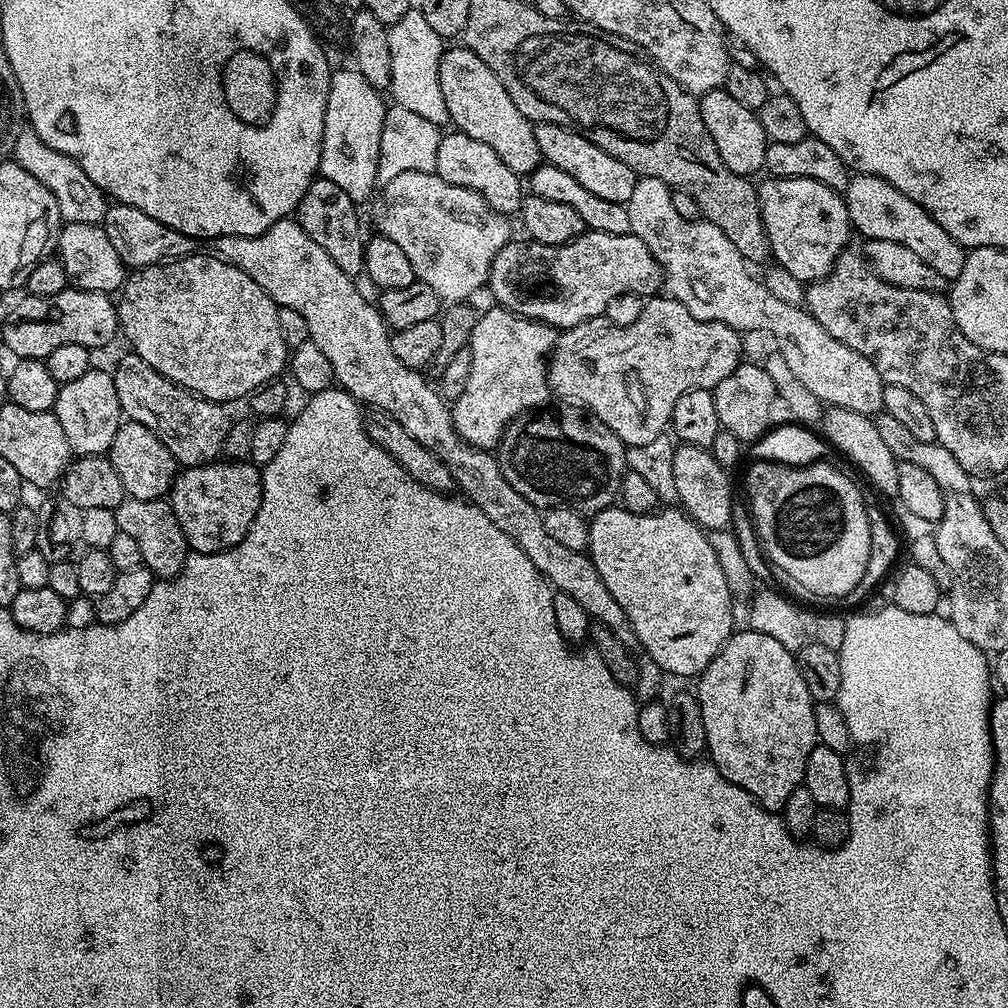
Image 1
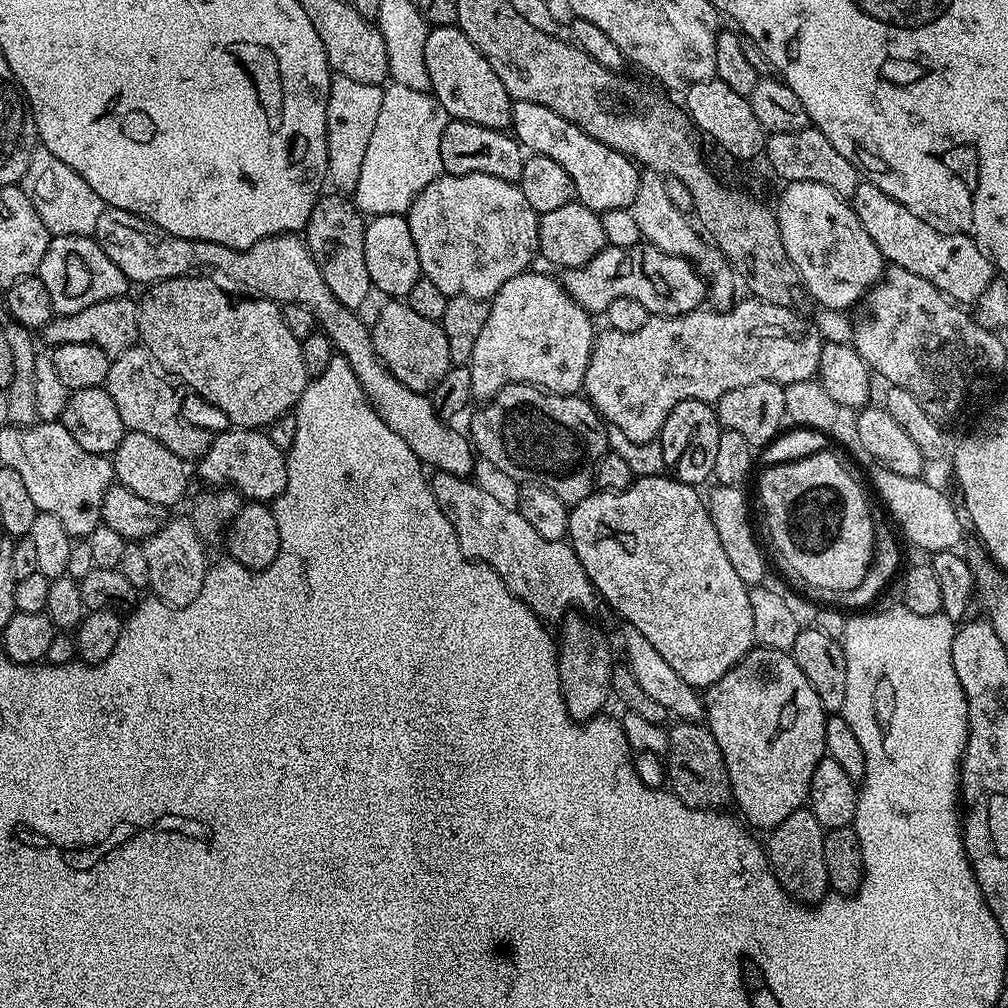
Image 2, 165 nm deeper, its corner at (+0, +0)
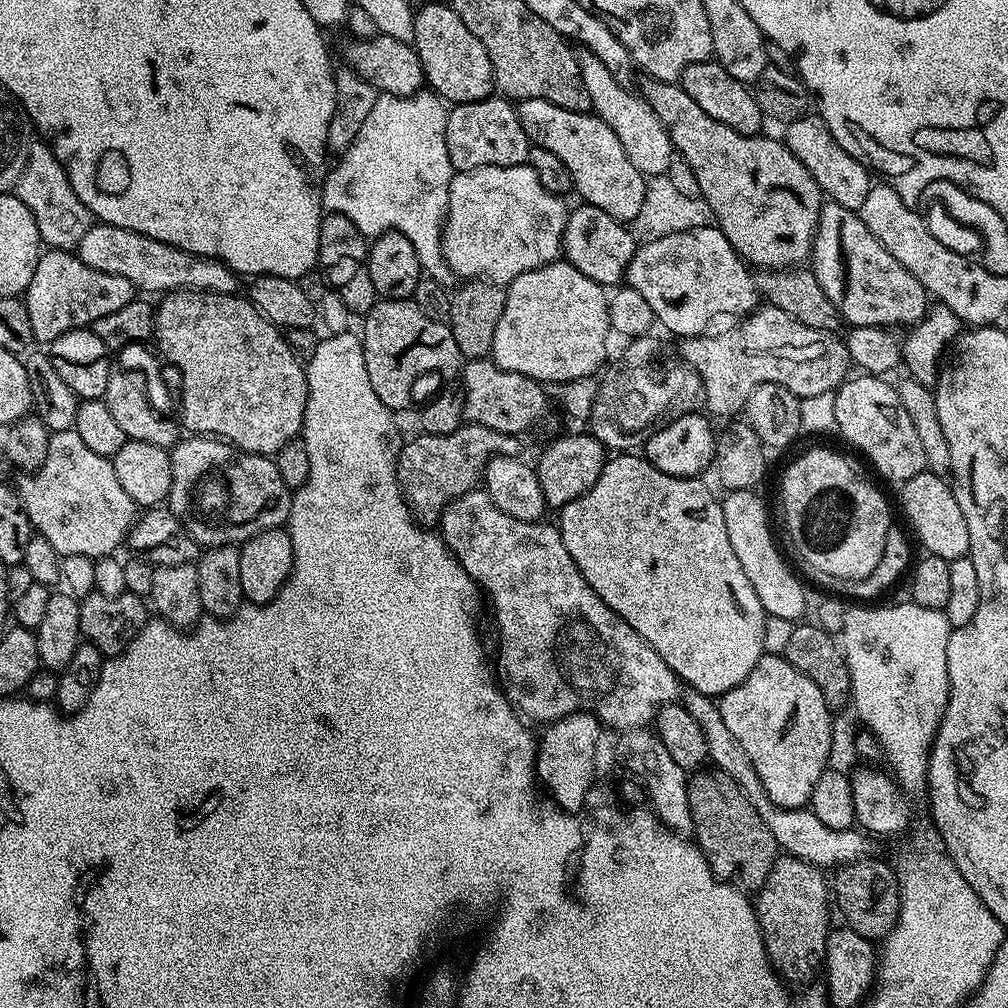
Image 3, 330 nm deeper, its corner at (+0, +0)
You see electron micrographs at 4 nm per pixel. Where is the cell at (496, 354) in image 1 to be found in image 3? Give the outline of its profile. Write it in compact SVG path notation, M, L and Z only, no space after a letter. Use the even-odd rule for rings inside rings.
M563 258L538 270L518 274L505 291L505 306L495 327L491 360L497 368L529 376L531 380L549 380L555 386L569 380L595 377L605 367L604 355L608 352L608 298L605 285L586 278L582 270L574 270L574 266Z

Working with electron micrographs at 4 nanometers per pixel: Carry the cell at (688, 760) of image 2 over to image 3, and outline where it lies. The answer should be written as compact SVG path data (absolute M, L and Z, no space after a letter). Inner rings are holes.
M700 770L688 781L688 805L692 815L692 832L695 843L704 851L708 865L718 880L727 880L741 890L759 890L767 880L771 868L778 857L778 845L774 834L770 834L770 826L762 822L758 810L750 806L750 798L742 794L742 786L734 782L725 772L719 770Z

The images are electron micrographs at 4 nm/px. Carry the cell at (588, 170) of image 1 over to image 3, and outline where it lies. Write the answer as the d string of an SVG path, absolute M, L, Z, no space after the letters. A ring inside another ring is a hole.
M542 98L519 101L516 104L516 113L518 122L522 122L522 130L526 130L529 145L550 150L550 154L555 154L564 163L566 170L570 170L575 195L580 195L579 199L583 203L598 206L598 210L606 210L610 218L621 222L630 222L638 214L638 210L642 210L642 198L646 195L646 178L638 170L634 170L634 162L626 158L626 150L622 150L622 142L618 142L614 130L610 130L610 126L606 126L602 118L598 118L591 111L566 110Z

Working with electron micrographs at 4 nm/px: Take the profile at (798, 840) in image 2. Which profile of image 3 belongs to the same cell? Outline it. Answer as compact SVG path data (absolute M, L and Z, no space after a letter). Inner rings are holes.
M787 854L779 855L754 900L768 960L785 983L810 981L824 961L830 922L830 884L823 869Z

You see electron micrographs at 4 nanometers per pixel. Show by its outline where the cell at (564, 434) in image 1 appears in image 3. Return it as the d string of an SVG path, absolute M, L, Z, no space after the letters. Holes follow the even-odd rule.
M491 358L469 359L462 368L462 387L464 390L464 419L465 421L490 426L490 430L505 432L511 436L520 436L528 432L544 416L548 408L548 400L544 397L541 381L531 380L529 376L507 372L497 368Z

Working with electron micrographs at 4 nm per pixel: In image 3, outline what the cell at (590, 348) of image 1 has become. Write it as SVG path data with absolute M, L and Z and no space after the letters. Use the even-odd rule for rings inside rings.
M760 306L757 307L756 311L748 313L747 316L743 317L739 322L733 323L736 324L733 328L728 328L725 332L720 332L717 336L712 336L713 334L701 334L699 336L689 336L687 338L681 339L680 344L680 353L678 353L679 359L683 363L696 369L696 373L700 375L700 383L702 385L702 400L708 403L708 408L716 416L728 416L724 418L732 418L732 416L743 409L745 402L750 398L750 394L754 394L754 390L758 386L763 384L781 384L786 386L786 390L790 390L795 394L797 398L803 398L805 396L823 394L826 391L833 391L840 387L844 383L846 377L849 375L848 368L850 369L850 361L848 358L848 346L843 339L839 340L839 335L823 331L818 328L811 328L806 326L802 322L798 322L790 314L786 314L782 310L771 306Z

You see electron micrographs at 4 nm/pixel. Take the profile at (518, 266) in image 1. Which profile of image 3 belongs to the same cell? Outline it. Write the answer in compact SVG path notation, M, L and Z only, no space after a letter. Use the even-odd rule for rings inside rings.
M713 226L710 228L695 228L694 230L686 230L678 234L670 234L666 238L658 238L649 244L640 244L636 249L634 258L630 262L626 273L627 287L638 290L638 294L642 294L642 298L646 298L650 310L654 310L656 315L656 324L659 327L664 327L666 331L673 332L676 338L687 338L689 336L699 336L709 331L708 323L711 322L715 316L736 316L732 318L743 318L750 312L756 311L758 305L761 303L762 297L756 290L756 282L753 273L750 271L749 265L741 260L740 255L734 250L734 246L730 246L730 242L726 238L726 234L722 234L720 229Z

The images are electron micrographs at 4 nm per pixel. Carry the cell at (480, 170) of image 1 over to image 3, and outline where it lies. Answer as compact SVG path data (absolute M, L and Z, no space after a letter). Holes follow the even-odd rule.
M500 94L478 102L457 104L448 113L446 149L456 172L469 172L478 166L518 166L528 163L529 143L522 122L518 122L516 104Z

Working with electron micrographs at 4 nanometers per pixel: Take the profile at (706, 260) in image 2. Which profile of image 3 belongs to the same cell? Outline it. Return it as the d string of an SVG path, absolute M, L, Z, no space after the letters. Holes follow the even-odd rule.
M577 51L576 61L580 64L582 86L592 103L591 111L598 118L602 118L602 122L606 122L610 130L614 130L618 142L622 142L622 150L626 150L626 158L634 162L634 170L638 170L645 178L665 175L674 149L672 139L668 137L658 114L654 114L654 110L645 102L643 96L620 84L593 52Z

